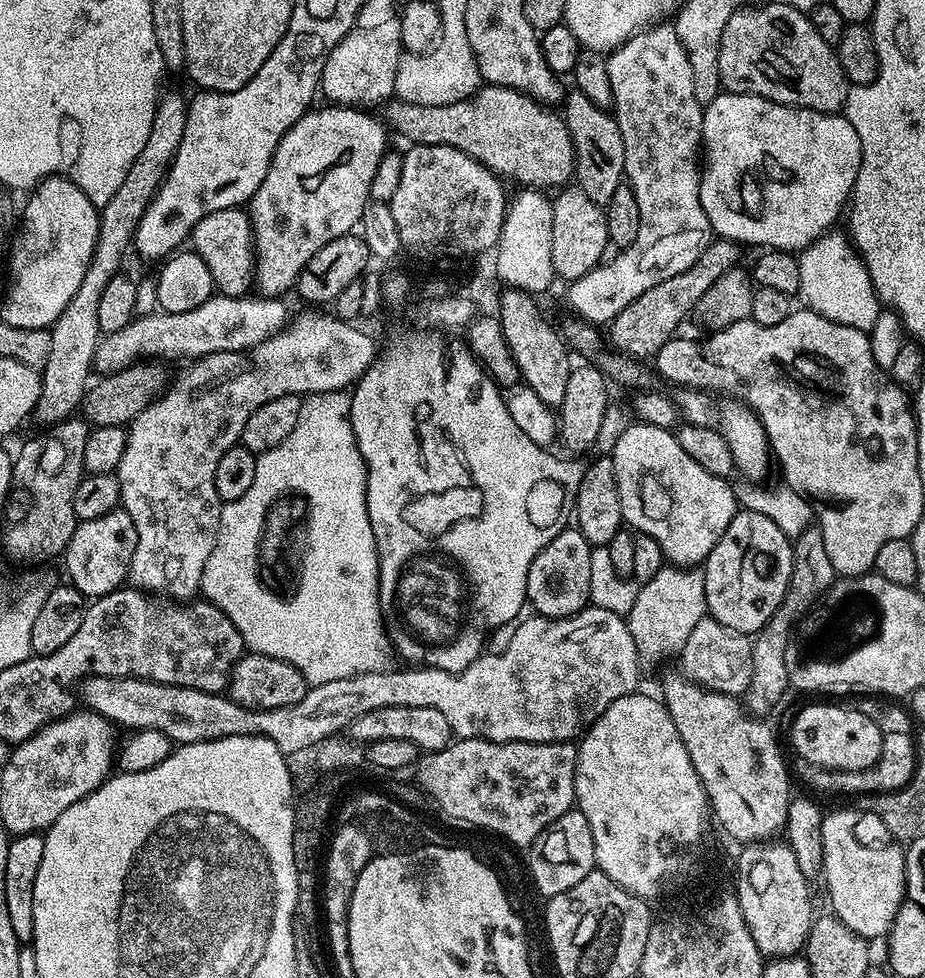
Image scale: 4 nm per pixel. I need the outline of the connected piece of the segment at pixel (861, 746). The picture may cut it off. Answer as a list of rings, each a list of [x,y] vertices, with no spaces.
[[[812,704],[797,714],[792,724],[792,744],[796,747],[795,755],[814,766],[830,770],[862,770],[880,757],[884,734],[852,706]]]

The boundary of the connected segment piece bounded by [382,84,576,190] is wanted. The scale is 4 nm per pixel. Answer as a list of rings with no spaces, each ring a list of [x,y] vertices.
[[[488,84],[477,88],[473,96],[454,104],[422,106],[392,98],[382,110],[385,125],[395,135],[397,132],[402,139],[408,140],[409,145],[454,146],[470,154],[479,164],[485,164],[497,176],[517,180],[517,185],[549,190],[567,185],[573,179],[576,149],[572,147],[563,115],[525,92]]]

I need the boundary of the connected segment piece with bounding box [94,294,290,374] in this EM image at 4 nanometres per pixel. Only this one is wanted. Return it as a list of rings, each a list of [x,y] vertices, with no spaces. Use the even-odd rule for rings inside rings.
[[[214,294],[202,306],[194,306],[194,310],[185,312],[166,312],[157,310],[149,316],[138,316],[122,330],[107,333],[96,345],[96,359],[94,368],[97,373],[120,372],[124,368],[131,368],[133,364],[159,360],[173,362],[183,356],[199,358],[209,356],[215,352],[246,352],[249,348],[266,342],[274,334],[278,334],[289,323],[288,308],[280,298],[263,298],[258,294],[247,296],[222,296]]]

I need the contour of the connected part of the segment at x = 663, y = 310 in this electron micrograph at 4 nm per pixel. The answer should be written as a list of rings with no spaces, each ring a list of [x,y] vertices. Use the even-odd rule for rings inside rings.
[[[713,239],[702,250],[698,262],[682,274],[674,274],[674,278],[666,278],[666,282],[658,282],[658,286],[650,286],[646,294],[638,294],[626,310],[622,310],[615,316],[611,324],[607,325],[606,336],[611,347],[617,352],[624,353],[628,357],[648,358],[655,357],[667,340],[673,339],[680,328],[680,323],[688,315],[697,311],[700,299],[722,278],[727,272],[733,271],[740,260],[741,245],[733,240]]]

